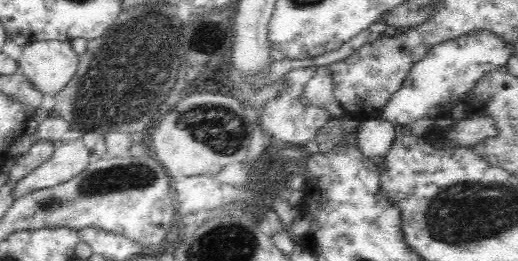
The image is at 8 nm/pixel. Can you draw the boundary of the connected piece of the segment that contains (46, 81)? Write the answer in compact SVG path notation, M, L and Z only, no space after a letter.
M24 42L18 71L28 77L38 90L53 96L72 81L78 71L80 57L72 42Z

